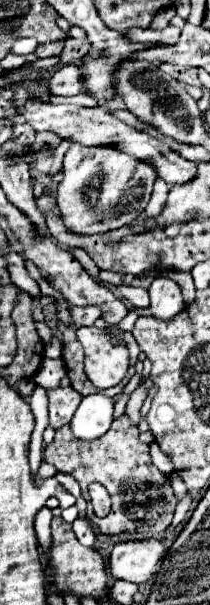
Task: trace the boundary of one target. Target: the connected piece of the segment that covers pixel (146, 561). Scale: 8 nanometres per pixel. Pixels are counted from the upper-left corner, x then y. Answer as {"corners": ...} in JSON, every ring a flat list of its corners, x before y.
{"corners":[[155,538,119,542,109,556,111,576,117,580,143,584,159,570,163,554,165,546]]}

